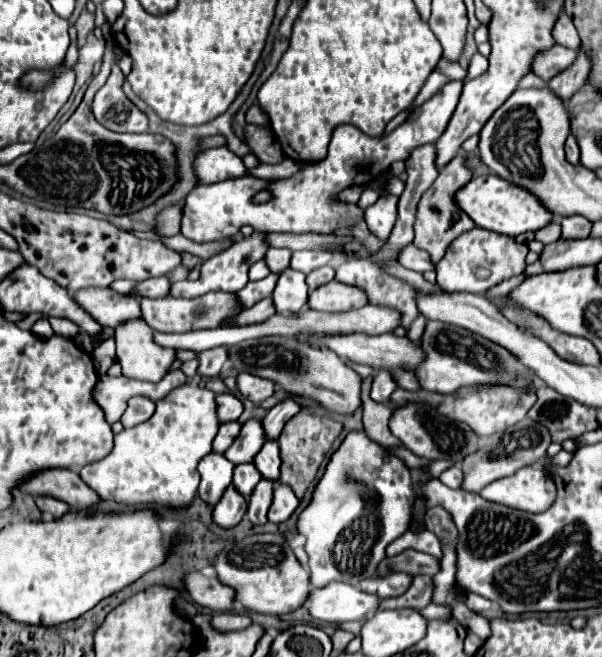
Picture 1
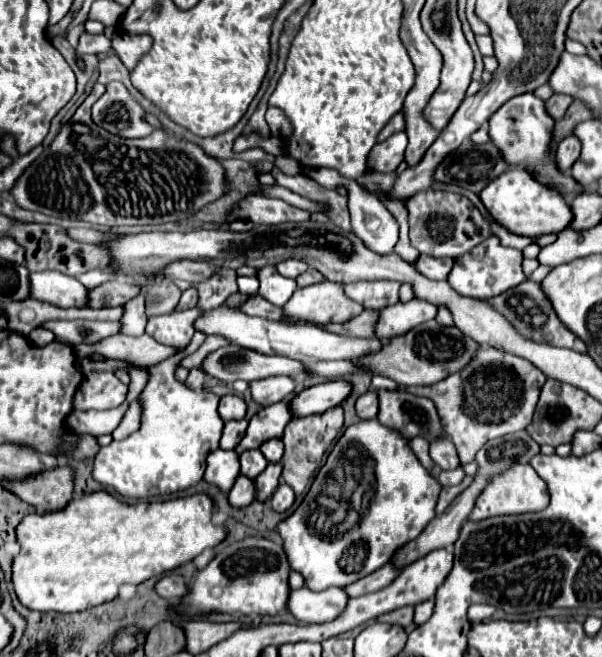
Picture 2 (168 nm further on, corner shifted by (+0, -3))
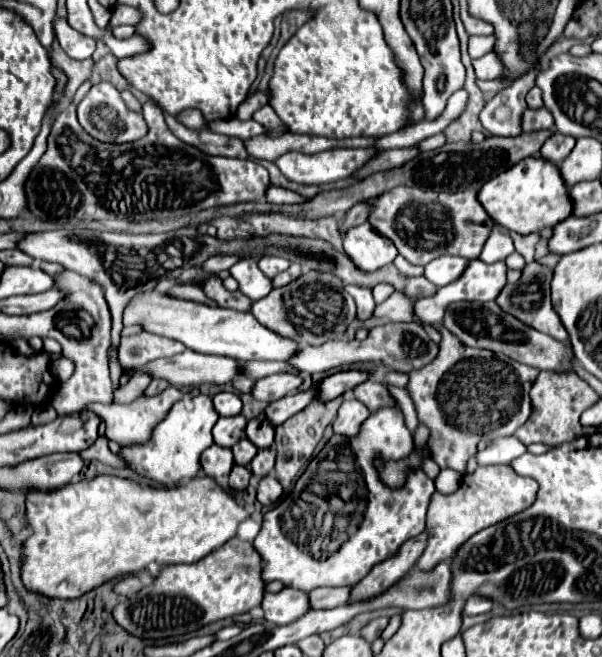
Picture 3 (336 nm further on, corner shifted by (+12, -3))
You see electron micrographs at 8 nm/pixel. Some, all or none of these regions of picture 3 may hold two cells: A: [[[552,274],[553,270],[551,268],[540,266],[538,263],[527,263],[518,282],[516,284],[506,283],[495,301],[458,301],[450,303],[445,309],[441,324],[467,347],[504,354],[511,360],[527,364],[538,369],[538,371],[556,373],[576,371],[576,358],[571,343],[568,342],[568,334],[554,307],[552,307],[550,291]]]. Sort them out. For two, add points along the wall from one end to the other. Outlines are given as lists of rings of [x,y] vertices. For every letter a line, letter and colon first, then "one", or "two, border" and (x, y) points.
A: two, border (495, 301), (500, 308), (515, 316), (529, 327), (534, 327), (559, 341), (567, 342)

